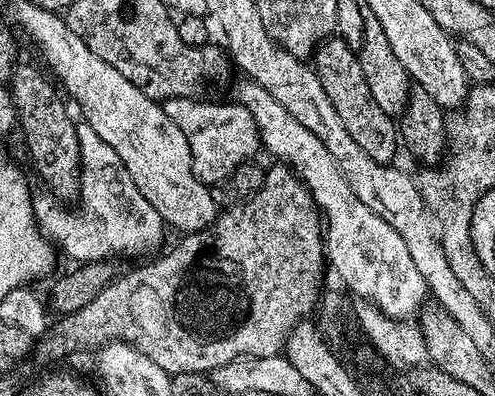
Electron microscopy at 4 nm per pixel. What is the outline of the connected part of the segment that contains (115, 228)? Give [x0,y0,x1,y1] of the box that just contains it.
[33,122,167,265]

